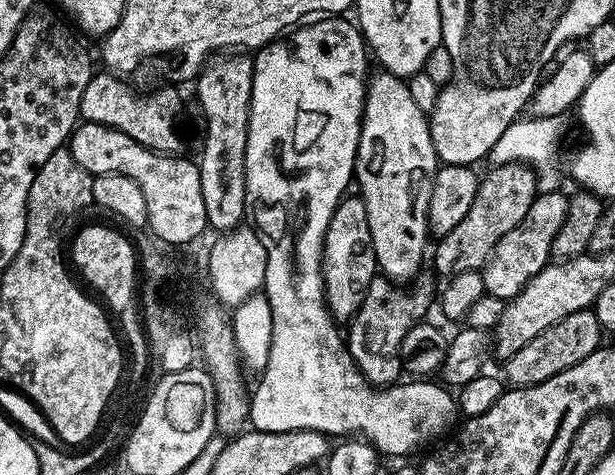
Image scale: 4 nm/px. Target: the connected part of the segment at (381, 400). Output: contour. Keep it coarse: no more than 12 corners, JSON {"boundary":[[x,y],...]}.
{"boundary":[[346,16],[253,55],[246,196],[270,257],[264,432],[410,454],[460,411],[375,388],[328,305],[366,39]]}

